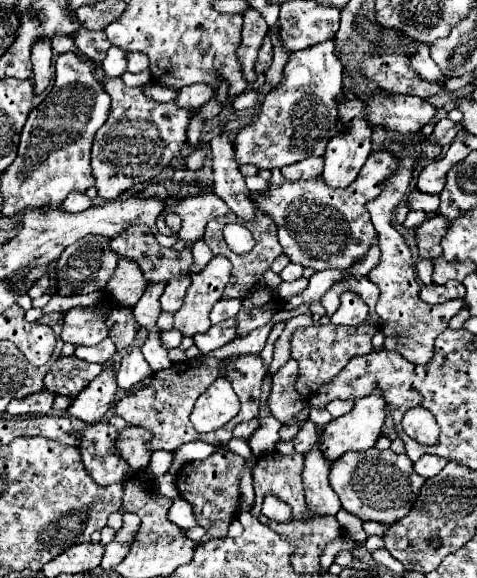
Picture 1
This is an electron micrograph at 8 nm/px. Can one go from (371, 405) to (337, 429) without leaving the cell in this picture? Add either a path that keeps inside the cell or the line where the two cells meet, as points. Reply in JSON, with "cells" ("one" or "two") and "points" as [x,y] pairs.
{"cells":"one","points":[[361,413]]}

